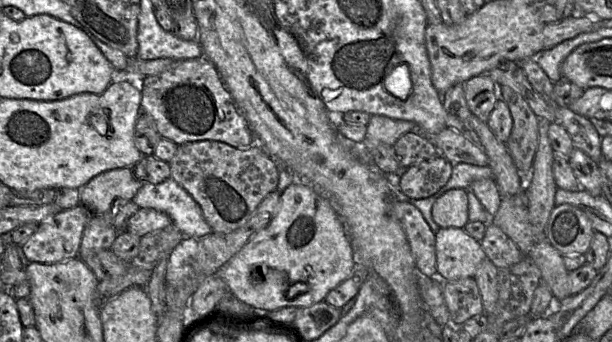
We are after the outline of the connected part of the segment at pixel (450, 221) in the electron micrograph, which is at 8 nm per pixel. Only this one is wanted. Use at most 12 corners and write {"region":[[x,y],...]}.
{"region":[[451,189],[434,202],[440,228],[469,222],[465,189]]}

